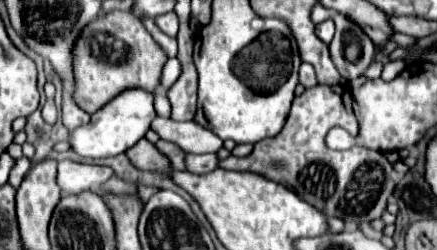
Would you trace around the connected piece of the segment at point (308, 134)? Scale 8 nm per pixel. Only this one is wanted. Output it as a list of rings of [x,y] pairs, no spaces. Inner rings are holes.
[[[318,84],[294,98],[292,110],[280,134],[260,140],[258,144],[254,144],[252,154],[244,158],[228,156],[226,160],[220,160],[220,168],[262,174],[272,182],[284,184],[302,200],[326,212],[326,216],[336,216],[344,220],[348,226],[372,222],[382,216],[382,212],[386,210],[386,200],[394,192],[394,168],[384,154],[368,150],[366,156],[366,148],[350,148],[346,152],[330,150],[326,146],[326,134],[334,126],[340,126],[350,134],[358,134],[350,88],[342,84]]]

